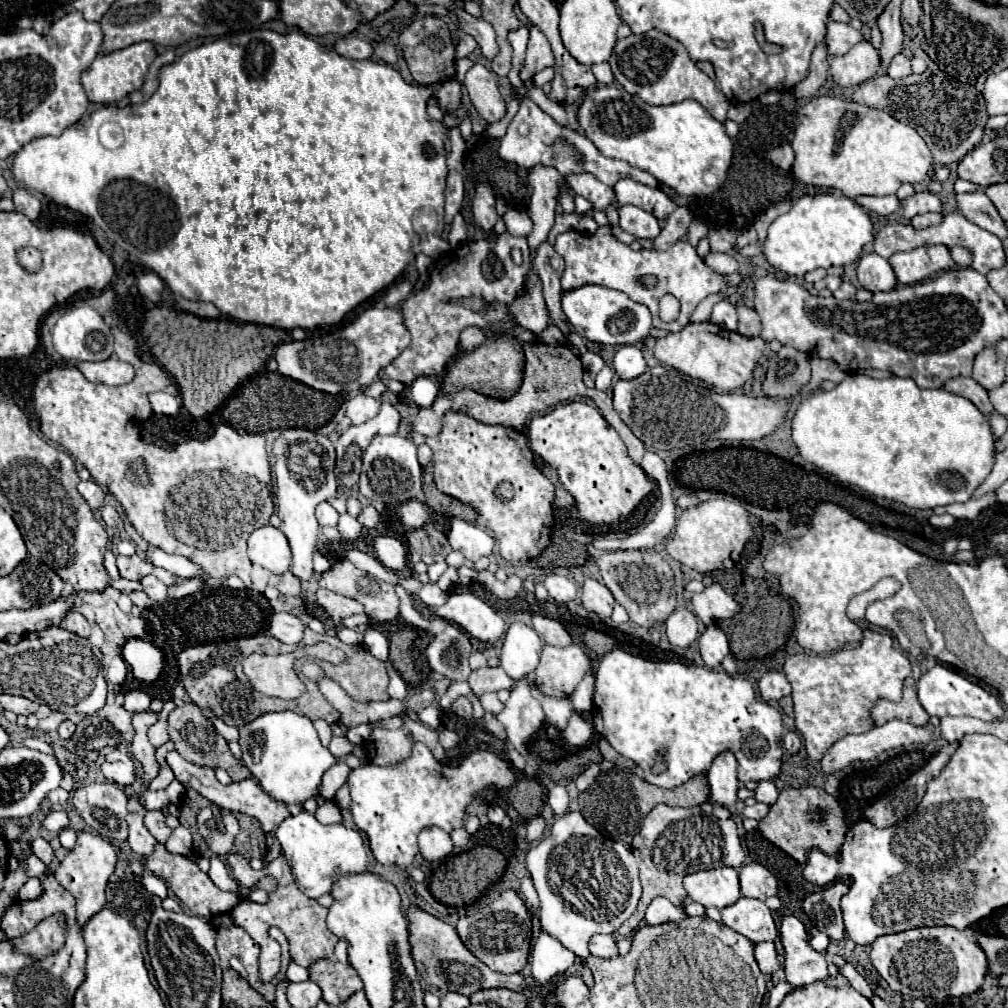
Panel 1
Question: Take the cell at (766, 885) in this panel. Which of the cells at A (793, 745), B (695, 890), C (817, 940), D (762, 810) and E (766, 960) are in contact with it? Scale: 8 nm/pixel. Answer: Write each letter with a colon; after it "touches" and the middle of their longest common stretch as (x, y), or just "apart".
A: apart
B: touches (739, 884)
C: apart
D: apart
E: apart

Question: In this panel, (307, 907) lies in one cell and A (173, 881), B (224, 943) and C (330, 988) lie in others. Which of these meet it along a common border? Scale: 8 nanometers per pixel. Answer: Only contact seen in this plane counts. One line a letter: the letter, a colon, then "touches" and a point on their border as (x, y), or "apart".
A: touches (235, 904)
B: touches (285, 937)
C: touches (320, 958)

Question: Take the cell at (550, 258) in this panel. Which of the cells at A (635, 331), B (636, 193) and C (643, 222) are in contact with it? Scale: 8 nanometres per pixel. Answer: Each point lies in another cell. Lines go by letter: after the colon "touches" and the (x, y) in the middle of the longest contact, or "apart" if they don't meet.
A: touches (562, 309)
B: apart
C: apart

